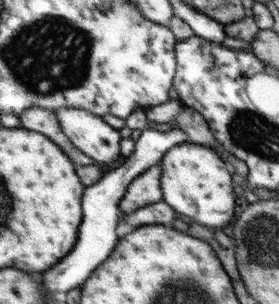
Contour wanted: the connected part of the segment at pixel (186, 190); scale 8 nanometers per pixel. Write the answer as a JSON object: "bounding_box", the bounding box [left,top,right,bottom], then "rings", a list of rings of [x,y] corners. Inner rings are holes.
{"bounding_box":[159,142,237,229],"rings":[[[185,142],[165,151],[159,164],[163,201],[173,211],[187,215],[209,229],[225,229],[225,225],[233,225],[233,217],[237,217],[237,185],[233,185],[233,173],[229,173],[229,165],[225,165],[225,157],[221,157],[217,149]]]}

